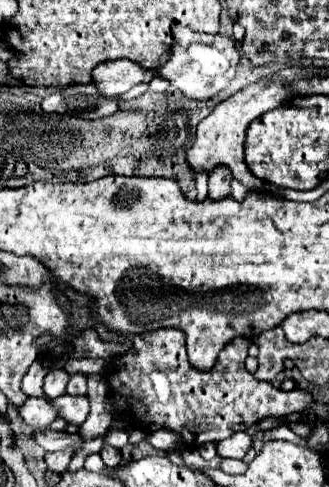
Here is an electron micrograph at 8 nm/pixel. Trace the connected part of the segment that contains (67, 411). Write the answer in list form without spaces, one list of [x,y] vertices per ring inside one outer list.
[[[60,396],[56,400],[50,400],[56,408],[58,408],[58,418],[66,420],[68,424],[74,424],[74,426],[80,426],[88,412],[90,412],[90,402],[88,398],[80,398],[80,396]]]

